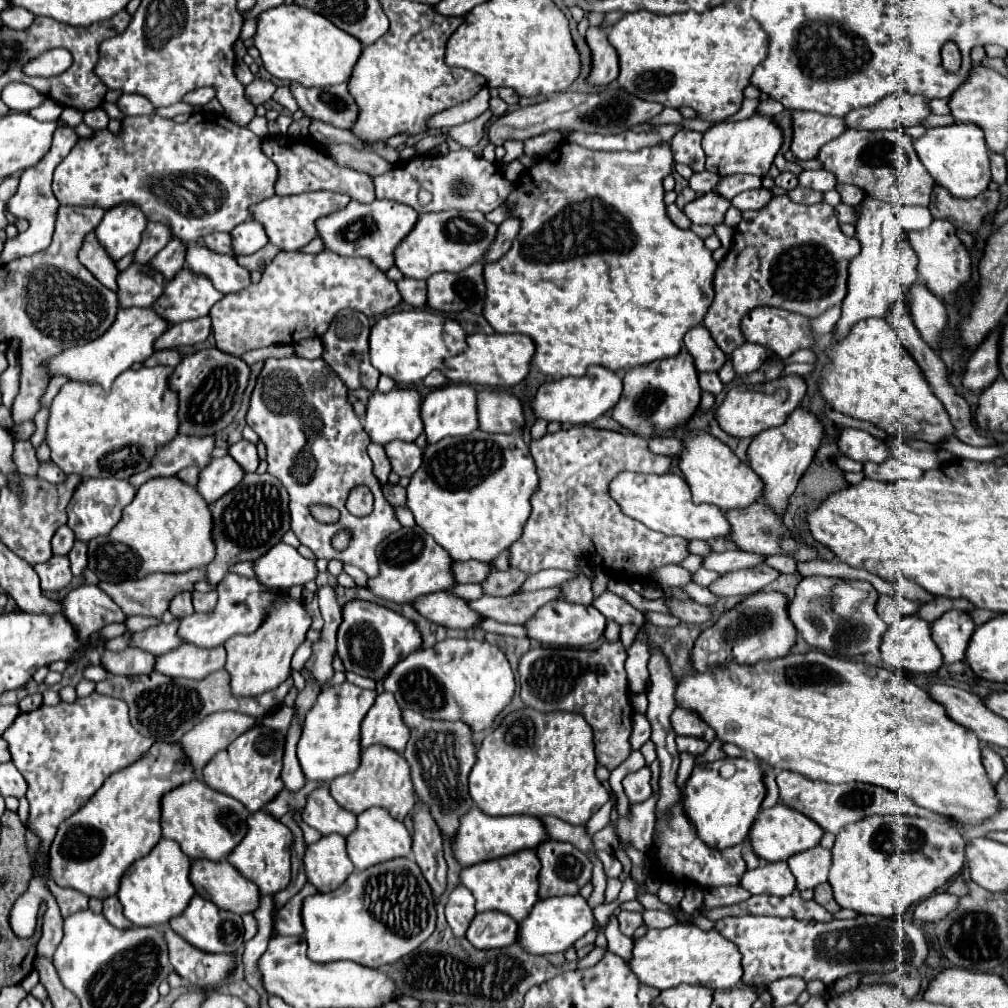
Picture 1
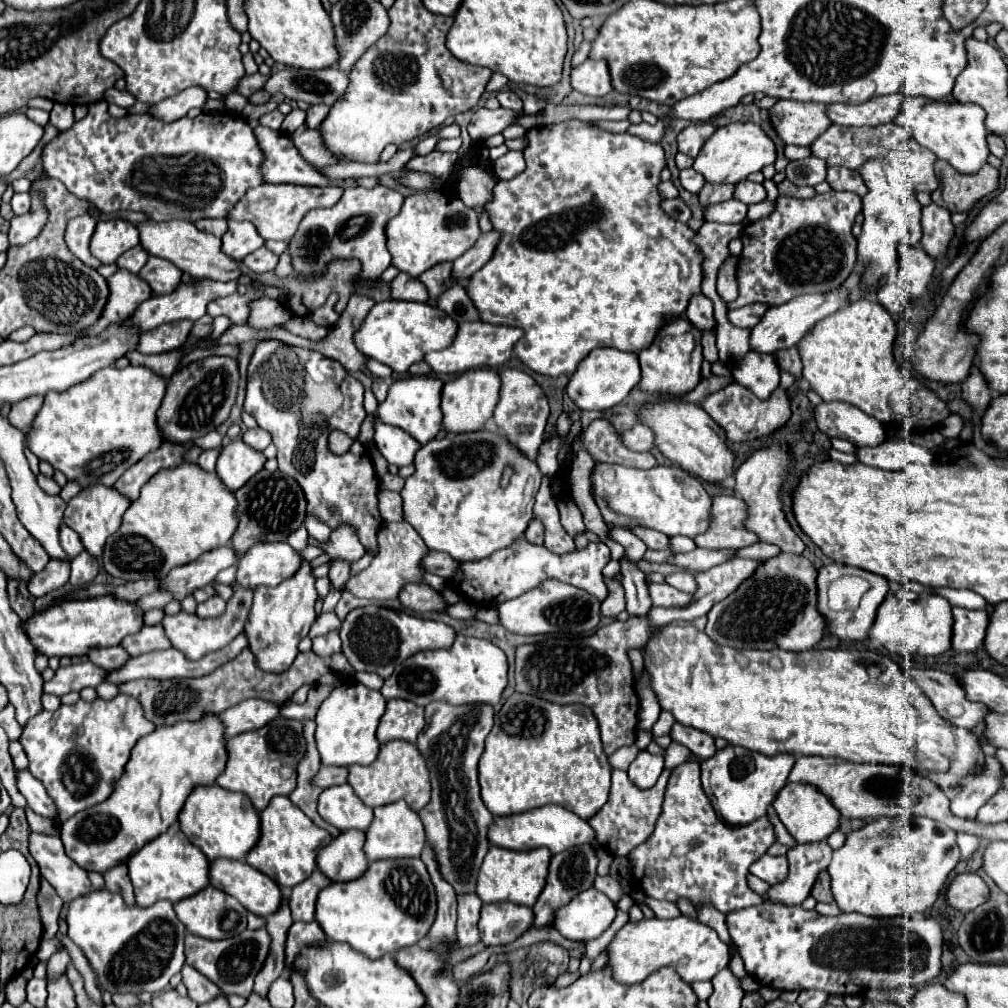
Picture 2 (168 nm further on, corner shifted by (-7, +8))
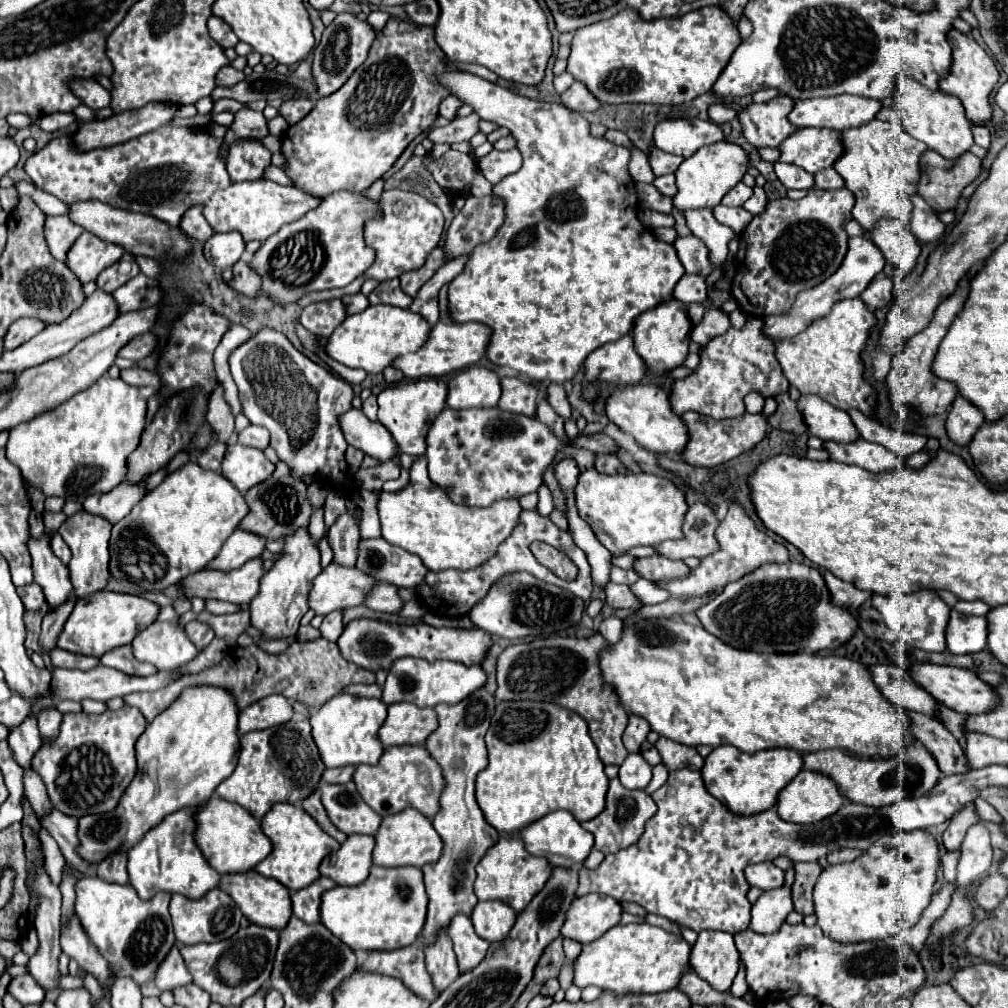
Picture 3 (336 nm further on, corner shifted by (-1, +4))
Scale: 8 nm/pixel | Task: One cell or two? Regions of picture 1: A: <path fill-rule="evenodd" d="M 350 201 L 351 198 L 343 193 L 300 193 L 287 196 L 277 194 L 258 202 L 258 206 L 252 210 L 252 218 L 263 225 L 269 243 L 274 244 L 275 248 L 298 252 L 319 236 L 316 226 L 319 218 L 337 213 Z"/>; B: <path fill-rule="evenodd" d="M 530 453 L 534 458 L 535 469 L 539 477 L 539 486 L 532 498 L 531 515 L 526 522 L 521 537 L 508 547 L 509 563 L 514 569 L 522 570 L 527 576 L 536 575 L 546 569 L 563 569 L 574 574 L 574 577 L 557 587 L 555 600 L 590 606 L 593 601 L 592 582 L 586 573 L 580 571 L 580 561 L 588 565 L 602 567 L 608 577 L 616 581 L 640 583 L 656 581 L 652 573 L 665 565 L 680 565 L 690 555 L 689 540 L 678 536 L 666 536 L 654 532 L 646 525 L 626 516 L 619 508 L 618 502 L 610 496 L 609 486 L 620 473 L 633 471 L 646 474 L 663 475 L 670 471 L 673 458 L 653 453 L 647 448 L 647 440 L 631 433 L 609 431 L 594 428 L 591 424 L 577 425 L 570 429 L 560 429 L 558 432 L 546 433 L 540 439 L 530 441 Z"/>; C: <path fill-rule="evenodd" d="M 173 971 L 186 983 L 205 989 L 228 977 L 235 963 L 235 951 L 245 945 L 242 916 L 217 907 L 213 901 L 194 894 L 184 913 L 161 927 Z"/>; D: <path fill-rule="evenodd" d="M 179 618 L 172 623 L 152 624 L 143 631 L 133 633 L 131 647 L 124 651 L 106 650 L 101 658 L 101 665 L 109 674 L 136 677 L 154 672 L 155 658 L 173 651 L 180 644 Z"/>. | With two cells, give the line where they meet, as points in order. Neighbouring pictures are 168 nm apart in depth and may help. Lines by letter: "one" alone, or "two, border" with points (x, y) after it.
A: one
B: one
C: two, border (169, 924), (186, 941), (202, 950), (213, 953), (234, 952)
D: two, border (131, 647), (139, 647), (153, 652), (156, 656)

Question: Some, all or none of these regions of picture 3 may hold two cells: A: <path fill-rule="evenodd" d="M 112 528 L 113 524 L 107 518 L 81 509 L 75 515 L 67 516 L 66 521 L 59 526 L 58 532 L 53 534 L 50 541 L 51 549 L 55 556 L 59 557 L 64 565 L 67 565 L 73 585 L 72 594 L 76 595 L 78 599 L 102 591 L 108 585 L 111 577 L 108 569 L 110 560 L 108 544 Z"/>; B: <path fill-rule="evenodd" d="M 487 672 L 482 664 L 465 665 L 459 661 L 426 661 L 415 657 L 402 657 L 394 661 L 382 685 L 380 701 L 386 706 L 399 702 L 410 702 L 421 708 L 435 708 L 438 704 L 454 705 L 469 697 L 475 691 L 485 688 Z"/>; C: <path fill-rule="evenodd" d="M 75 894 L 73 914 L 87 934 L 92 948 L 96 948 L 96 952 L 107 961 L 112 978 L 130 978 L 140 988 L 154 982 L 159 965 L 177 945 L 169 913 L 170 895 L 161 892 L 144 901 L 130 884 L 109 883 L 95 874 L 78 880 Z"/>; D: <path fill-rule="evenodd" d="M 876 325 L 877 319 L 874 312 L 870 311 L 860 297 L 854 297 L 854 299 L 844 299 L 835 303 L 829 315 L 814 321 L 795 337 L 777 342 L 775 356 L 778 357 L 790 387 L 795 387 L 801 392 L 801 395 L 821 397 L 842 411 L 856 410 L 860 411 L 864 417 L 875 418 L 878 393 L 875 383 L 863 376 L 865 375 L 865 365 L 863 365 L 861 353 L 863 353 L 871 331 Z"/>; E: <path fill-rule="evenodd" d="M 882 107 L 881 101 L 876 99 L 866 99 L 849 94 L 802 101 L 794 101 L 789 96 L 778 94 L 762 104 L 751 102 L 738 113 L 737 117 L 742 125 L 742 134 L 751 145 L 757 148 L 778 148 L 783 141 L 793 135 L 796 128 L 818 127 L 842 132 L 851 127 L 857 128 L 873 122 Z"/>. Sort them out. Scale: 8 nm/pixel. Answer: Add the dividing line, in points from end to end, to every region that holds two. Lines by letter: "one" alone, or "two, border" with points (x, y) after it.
A: two, border (58, 532), (70, 550), (71, 555), (68, 564)
B: one
C: one
D: one
E: two, border (795, 101), (789, 114), (789, 120), (795, 128)

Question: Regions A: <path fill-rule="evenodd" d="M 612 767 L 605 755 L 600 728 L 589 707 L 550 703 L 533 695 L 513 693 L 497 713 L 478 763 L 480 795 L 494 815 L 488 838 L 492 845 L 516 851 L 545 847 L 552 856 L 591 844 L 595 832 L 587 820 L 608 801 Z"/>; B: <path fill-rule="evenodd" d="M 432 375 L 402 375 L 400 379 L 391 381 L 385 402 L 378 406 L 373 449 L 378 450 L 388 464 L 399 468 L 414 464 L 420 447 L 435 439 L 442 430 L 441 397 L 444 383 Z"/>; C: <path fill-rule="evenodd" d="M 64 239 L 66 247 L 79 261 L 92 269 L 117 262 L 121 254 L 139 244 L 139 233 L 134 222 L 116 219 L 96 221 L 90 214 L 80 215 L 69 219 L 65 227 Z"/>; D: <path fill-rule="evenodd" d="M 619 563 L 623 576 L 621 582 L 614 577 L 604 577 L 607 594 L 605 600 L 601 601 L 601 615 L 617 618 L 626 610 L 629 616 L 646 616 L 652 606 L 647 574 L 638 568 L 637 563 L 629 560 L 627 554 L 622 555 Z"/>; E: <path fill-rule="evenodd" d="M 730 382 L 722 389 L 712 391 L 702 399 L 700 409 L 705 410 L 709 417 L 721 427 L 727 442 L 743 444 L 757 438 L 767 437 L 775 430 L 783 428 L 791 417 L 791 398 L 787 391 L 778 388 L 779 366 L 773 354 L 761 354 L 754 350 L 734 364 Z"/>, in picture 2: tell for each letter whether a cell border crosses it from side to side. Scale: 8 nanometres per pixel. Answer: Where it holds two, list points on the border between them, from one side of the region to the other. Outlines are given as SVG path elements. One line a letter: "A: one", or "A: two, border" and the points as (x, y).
A: two, border (494, 816), (505, 816), (545, 804), (556, 803), (572, 810), (586, 820)
B: two, border (376, 416), (384, 422), (393, 424), (408, 432), (422, 445)
C: two, border (98, 222), (94, 226), (90, 237), (89, 250), (102, 263)
D: two, border (620, 582), (623, 588), (626, 609)
E: two, border (735, 382), (748, 388), (761, 399), (767, 398), (778, 388)

